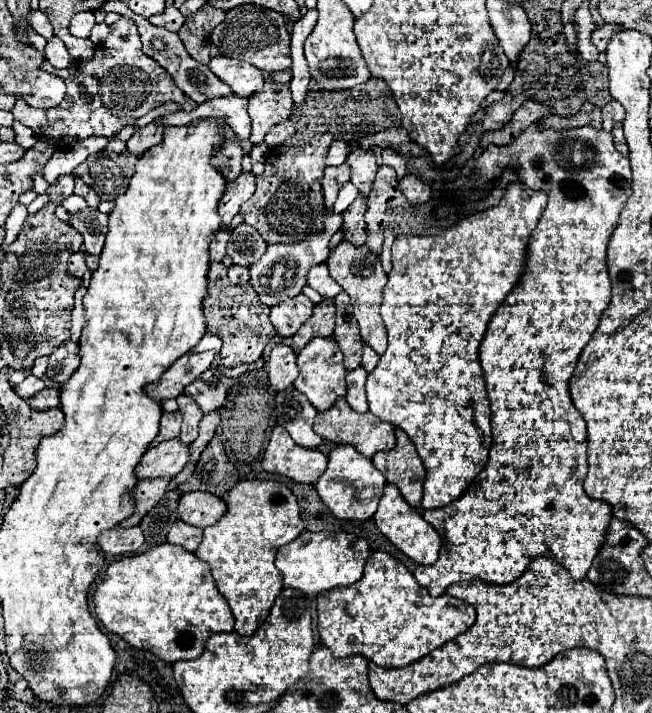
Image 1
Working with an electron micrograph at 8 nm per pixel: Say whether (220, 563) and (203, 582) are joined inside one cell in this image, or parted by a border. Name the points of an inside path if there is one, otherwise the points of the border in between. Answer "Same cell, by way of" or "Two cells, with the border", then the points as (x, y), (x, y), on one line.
Two cells, with the border (194, 552), (199, 559), (206, 561), (210, 565), (217, 589), (227, 599), (227, 603), (233, 612), (235, 618), (234, 630)

